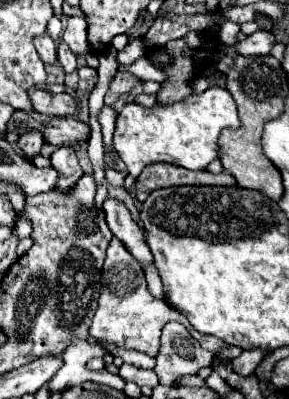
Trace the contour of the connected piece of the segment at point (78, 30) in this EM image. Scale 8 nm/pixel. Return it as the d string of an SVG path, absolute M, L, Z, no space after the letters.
M72 16L66 20L66 28L62 34L62 40L70 46L74 54L90 54L92 50L88 48L88 30L86 30L86 20Z

